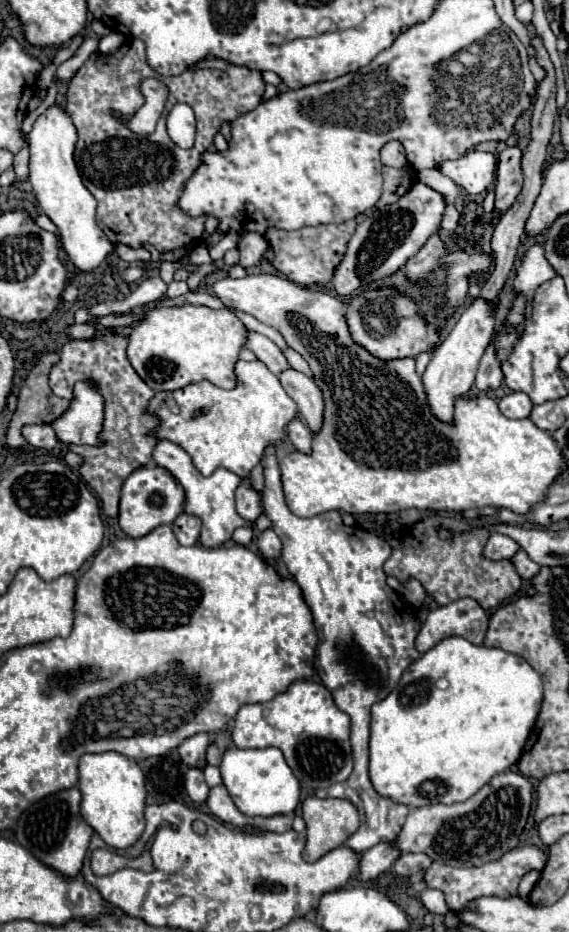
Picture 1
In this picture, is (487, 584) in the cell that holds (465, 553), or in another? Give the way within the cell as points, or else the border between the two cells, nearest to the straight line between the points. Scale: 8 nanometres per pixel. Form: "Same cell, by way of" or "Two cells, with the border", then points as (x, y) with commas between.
Same cell, by way of (475, 569)

